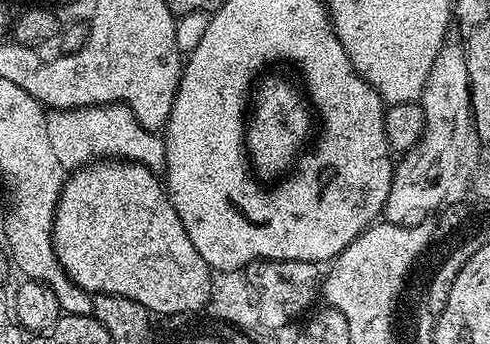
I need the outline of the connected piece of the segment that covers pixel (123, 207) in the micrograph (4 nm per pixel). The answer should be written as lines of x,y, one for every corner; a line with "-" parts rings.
107,159
87,163
67,178
54,215
54,249
64,273
91,296
118,294
144,305
155,317
186,315
207,306
211,298
212,269
196,253
172,205
163,180
139,163

